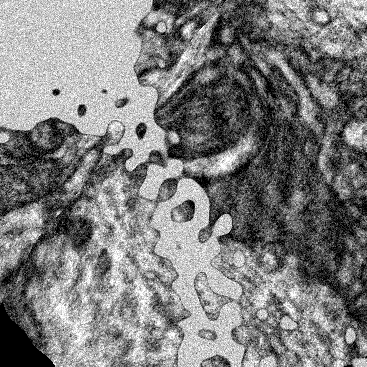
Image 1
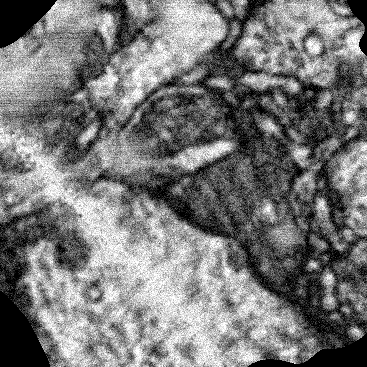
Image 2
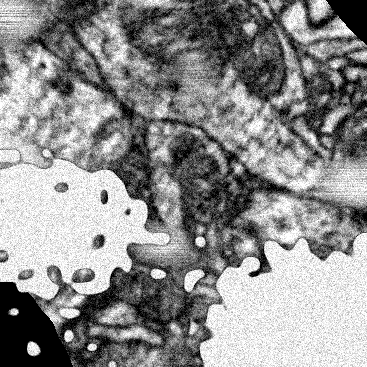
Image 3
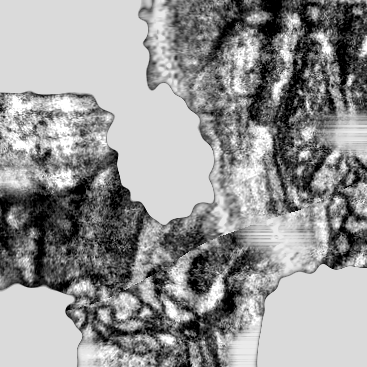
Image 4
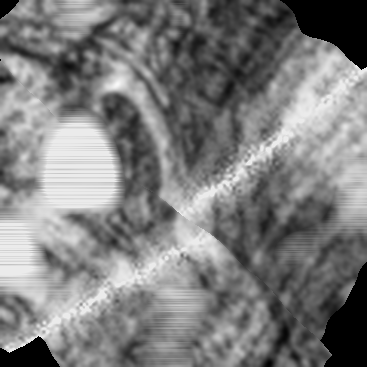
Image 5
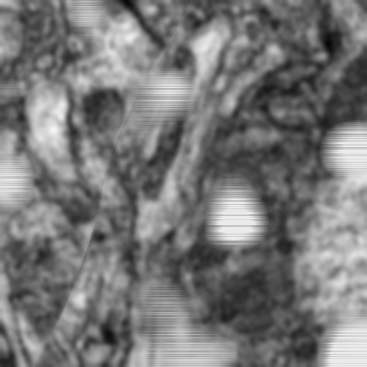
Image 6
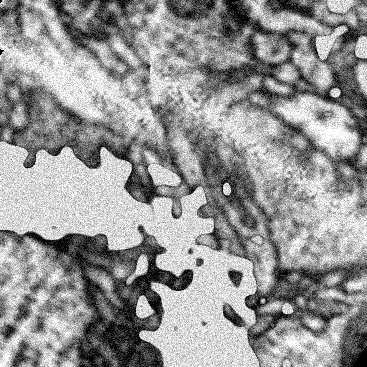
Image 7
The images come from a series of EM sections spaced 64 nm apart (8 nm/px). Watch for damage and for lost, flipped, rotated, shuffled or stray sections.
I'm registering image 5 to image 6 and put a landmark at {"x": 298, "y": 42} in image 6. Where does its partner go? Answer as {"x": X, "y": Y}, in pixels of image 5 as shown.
{"x": 168, "y": 22}

